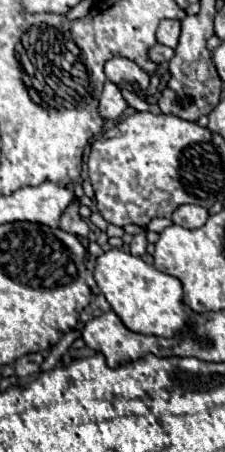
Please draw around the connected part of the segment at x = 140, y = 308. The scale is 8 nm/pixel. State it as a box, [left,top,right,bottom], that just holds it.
[93,249,189,337]

